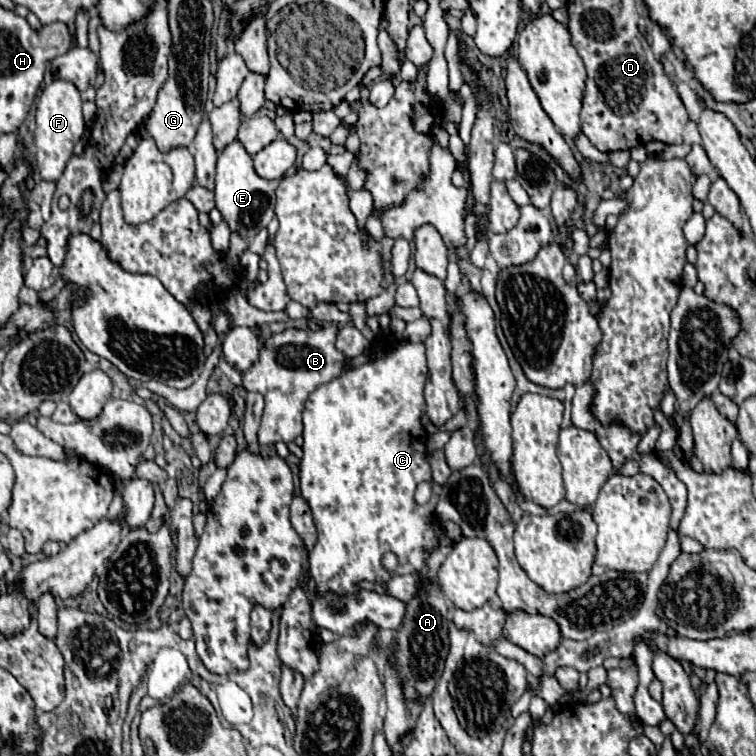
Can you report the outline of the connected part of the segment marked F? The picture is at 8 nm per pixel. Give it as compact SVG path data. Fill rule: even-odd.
M54 79L50 85L44 87L38 101L38 109L36 109L36 129L34 129L34 139L36 139L36 149L38 149L36 167L42 179L58 181L82 133L84 133L84 117L82 117L80 91L74 87L72 81Z

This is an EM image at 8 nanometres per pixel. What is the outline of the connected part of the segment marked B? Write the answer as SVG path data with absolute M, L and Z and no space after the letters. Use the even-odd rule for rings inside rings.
M326 323L318 331L286 329L266 339L260 349L258 363L244 373L246 391L258 391L264 395L266 407L262 415L262 425L258 429L258 443L262 449L272 447L276 441L294 441L302 435L302 411L308 395L324 383L340 377L348 371L348 357L336 349L338 327Z

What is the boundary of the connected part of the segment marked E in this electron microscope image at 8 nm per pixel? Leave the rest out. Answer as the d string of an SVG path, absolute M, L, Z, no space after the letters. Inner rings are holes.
M234 139L230 145L226 145L218 153L218 165L216 165L216 207L222 213L222 217L228 221L232 231L238 231L244 239L252 241L254 235L264 229L270 219L274 217L274 199L276 199L276 187L278 181L262 179L254 171L252 155L242 147L238 139Z

